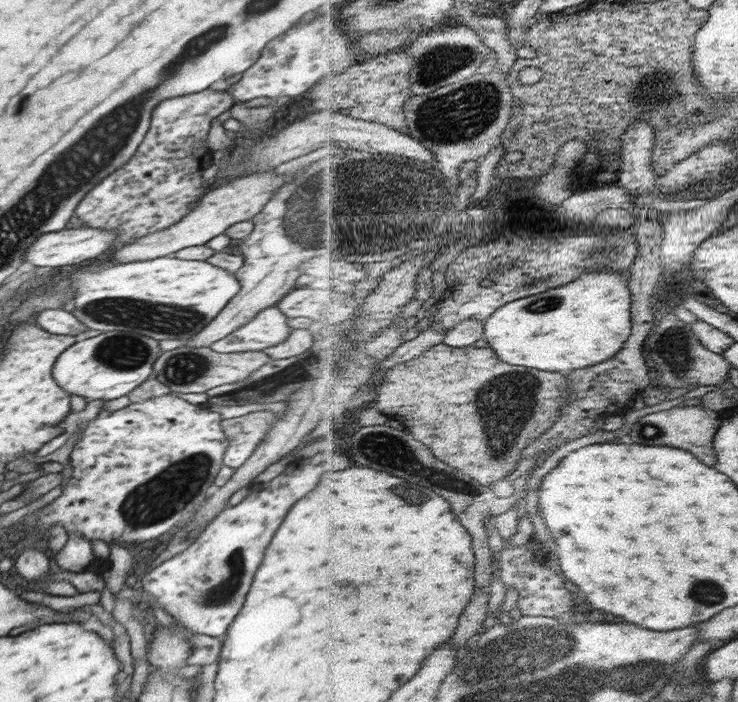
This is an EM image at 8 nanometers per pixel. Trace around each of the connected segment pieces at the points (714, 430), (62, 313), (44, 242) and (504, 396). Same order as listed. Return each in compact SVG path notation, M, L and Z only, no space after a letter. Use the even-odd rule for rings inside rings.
M702 404L696 406L672 407L670 410L656 412L656 414L640 417L636 428L634 428L634 440L638 444L648 444L648 446L676 446L676 448L688 448L696 452L706 464L716 466L718 454L714 448L714 438L722 426L722 416L715 410L703 407ZM654 434L654 436L648 436Z
M63 309L42 310L33 318L33 324L38 325L50 334L79 336L88 330L87 326L82 325L72 312Z
M75 226L72 229L62 229L58 232L47 232L38 236L38 240L28 248L24 260L40 268L58 268L58 266L72 266L90 258L100 256L106 248L111 248L116 240L115 231L103 228L86 228Z
M444 342L427 350L417 359L403 362L391 368L385 380L378 386L378 398L376 398L373 405L392 419L404 422L404 424L406 424L406 418L408 418L408 426L412 428L414 436L416 436L418 440L422 440L424 444L428 444L440 460L450 464L450 467L456 467L464 474L479 480L484 486L492 486L492 484L496 484L498 480L509 480L508 476L510 476L514 470L518 470L520 462L525 458L524 451L530 446L530 443L538 440L543 433L548 432L553 426L559 423L559 420L564 414L565 406L569 404L569 398L571 398L570 389L571 382L565 373L528 368L525 366L512 366L512 364L504 362L490 345L486 348L478 348L476 345L455 347Z

